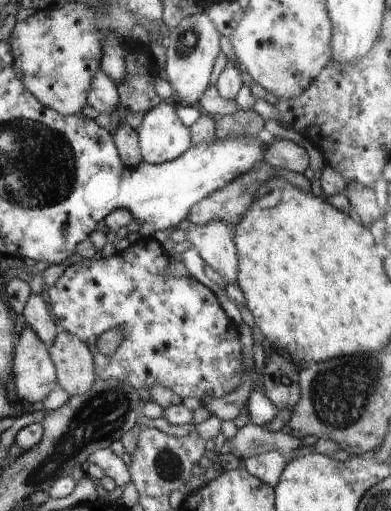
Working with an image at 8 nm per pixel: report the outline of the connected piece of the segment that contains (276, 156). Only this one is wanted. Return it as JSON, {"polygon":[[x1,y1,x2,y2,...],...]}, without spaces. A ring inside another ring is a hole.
{"polygon":[[274,137,266,143,264,161,273,168,286,169,286,171,303,174,310,163,308,152,298,143,283,137]]}

